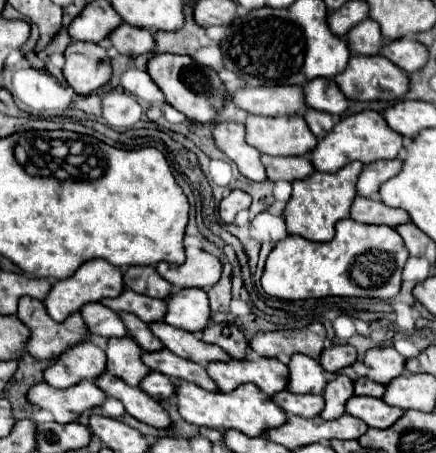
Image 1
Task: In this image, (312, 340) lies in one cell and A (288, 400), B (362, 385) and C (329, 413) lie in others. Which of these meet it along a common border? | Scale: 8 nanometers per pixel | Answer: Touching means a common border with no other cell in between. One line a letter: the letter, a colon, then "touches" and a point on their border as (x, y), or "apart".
A: apart
B: apart
C: apart

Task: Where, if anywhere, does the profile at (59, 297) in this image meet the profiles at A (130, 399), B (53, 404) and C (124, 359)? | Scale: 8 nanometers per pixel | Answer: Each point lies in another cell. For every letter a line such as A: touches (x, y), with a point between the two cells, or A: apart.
A: apart
B: apart
C: apart

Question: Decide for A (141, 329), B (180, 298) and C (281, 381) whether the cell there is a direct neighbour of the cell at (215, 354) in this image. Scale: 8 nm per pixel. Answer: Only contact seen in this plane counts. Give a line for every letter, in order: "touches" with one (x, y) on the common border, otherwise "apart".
A: touches (156, 336)
B: touches (179, 328)
C: touches (217, 361)

